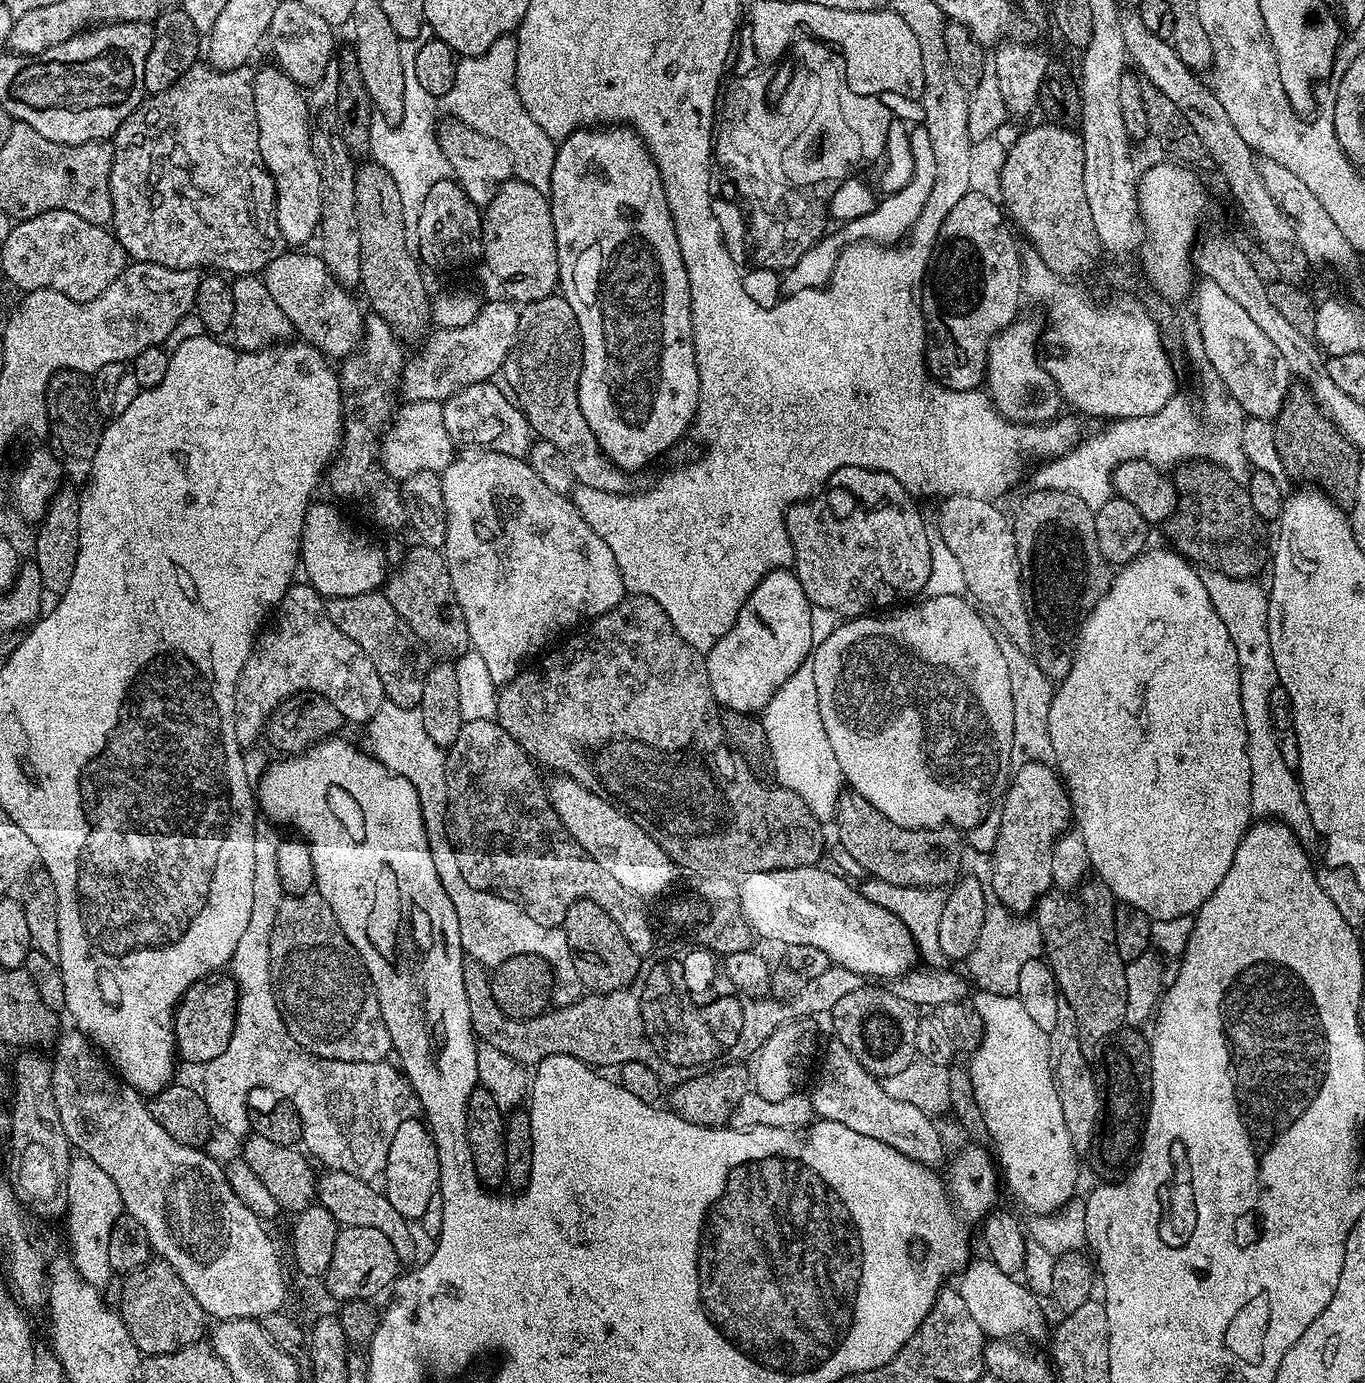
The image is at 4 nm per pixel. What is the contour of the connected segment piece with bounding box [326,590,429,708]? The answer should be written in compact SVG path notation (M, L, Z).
M383 591L354 594L350 598L331 597L326 604L328 617L346 634L346 638L354 638L358 646L374 662L374 670L378 670L378 678L382 678L382 686L386 699L398 706L415 708L422 698L422 686L426 683L424 674L425 657L429 653L420 652L419 644L413 640L410 626L390 606L387 595Z

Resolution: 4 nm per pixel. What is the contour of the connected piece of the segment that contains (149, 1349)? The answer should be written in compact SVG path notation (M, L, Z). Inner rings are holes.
M153 1258L137 1272L127 1273L124 1289L120 1292L118 1311L134 1346L145 1357L176 1352L191 1344L201 1343L206 1336L202 1306L186 1290L182 1278L164 1260Z

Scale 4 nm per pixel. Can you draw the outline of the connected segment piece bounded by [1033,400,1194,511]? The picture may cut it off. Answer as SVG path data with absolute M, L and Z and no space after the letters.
M1170 400L1152 415L1111 421L1104 429L1081 439L1064 455L1041 463L1033 471L1033 487L1071 494L1096 511L1112 498L1112 474L1122 461L1146 461L1164 470L1166 466L1172 468L1193 460L1190 454L1184 454L1184 438L1178 430L1174 430L1174 402Z

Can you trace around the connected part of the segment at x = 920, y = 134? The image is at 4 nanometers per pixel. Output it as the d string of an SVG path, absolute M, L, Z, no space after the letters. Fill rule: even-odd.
M923 124L913 125L909 132L910 150L913 151L914 174L910 182L894 195L884 196L878 203L872 213L866 216L860 216L858 219L843 221L834 232L829 231L821 236L818 243L806 250L794 266L783 271L782 280L777 283L778 293L783 299L788 299L802 290L818 289L828 278L834 260L837 260L842 254L843 245L849 242L856 242L859 238L869 238L877 240L895 240L907 235L918 218L921 217L923 207L930 198L930 193L934 190L934 181L937 177L937 166L940 163L940 157L934 154L933 142L930 141L930 134L927 127Z

